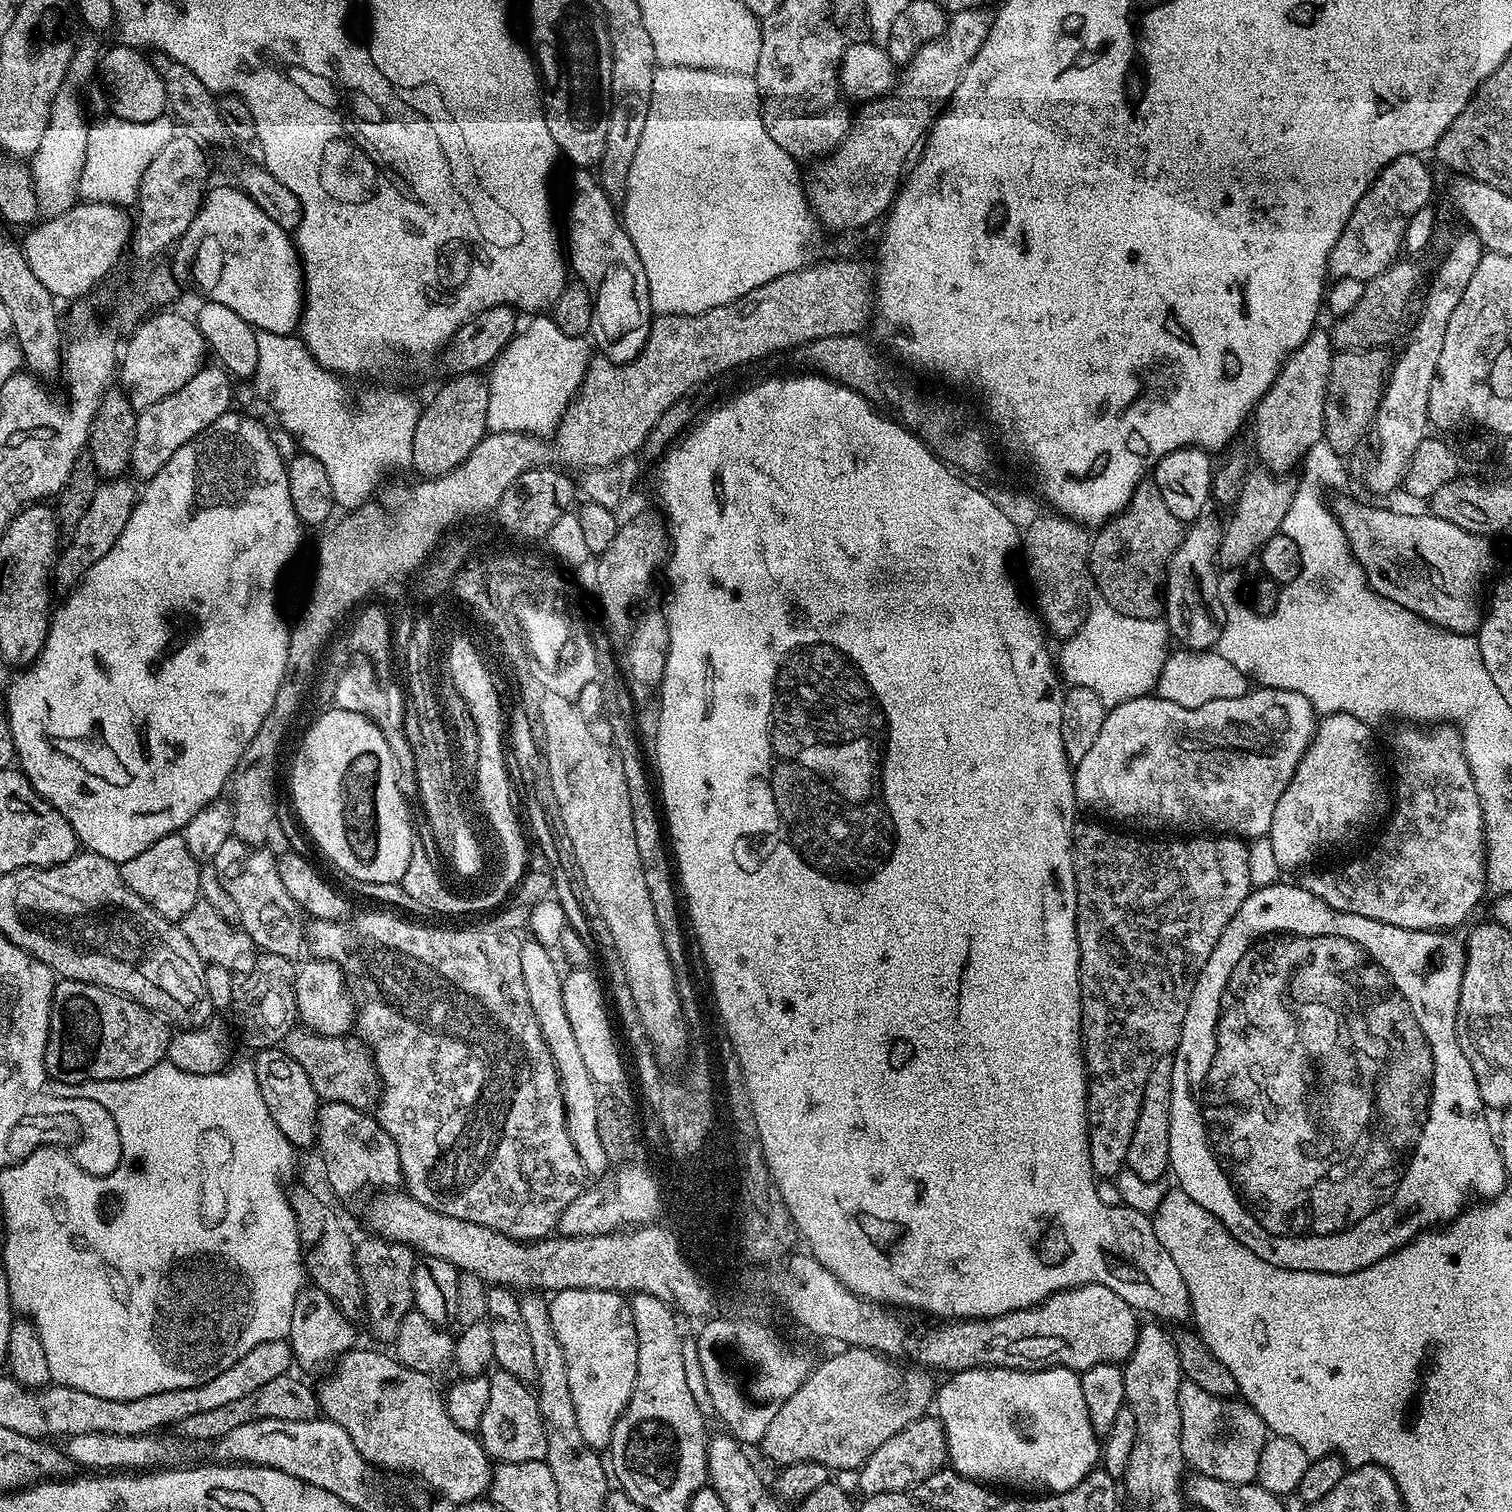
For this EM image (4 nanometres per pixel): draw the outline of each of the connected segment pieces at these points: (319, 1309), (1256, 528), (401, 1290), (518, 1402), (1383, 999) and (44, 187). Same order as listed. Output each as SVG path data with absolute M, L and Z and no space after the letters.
M315 1286L301 1288L298 1298L294 1298L294 1314L290 1318L290 1330L286 1337L292 1347L295 1367L300 1367L301 1373L316 1372L327 1360L335 1361L344 1353L351 1352L358 1344L352 1324L353 1321L338 1310L330 1294Z
M1267 470L1259 471L1247 473L1240 496L1231 509L1232 517L1228 524L1226 520L1223 527L1218 560L1225 569L1243 569L1243 564L1251 556L1253 559L1264 543L1280 532L1282 518L1286 518L1286 510L1290 510L1290 502L1296 493L1296 484L1283 475Z
M372 1234L369 1240L355 1241L356 1269L360 1275L360 1281L364 1287L363 1311L368 1312L368 1324L372 1332L380 1340L395 1341L398 1334L398 1326L402 1326L402 1320L406 1314L413 1311L414 1290L412 1279L416 1269L417 1253L406 1244L399 1244L393 1240L382 1240Z
M499 1370L493 1373L488 1376L490 1399L486 1402L486 1411L482 1414L482 1422L478 1429L478 1439L485 1452L493 1461L505 1464L544 1460L546 1430L536 1392L525 1381L514 1378L514 1374Z
M1277 882L1264 888L1253 887L1249 892L1246 902L1238 906L1238 914L1230 918L1230 926L1222 930L1222 938L1218 938L1218 946L1210 954L1206 966L1202 966L1198 982L1190 994L1190 1002L1186 1010L1186 1018L1182 1026L1182 1038L1178 1042L1174 1053L1174 1078L1172 1079L1172 1097L1170 1098L1170 1162L1168 1167L1171 1175L1176 1175L1175 1183L1202 1210L1210 1210L1226 1230L1246 1250L1258 1254L1262 1262L1270 1262L1270 1266L1278 1266L1286 1270L1304 1270L1306 1272L1325 1272L1326 1274L1350 1274L1363 1268L1370 1267L1374 1262L1389 1256L1404 1244L1419 1236L1421 1232L1435 1229L1456 1219L1464 1211L1466 1205L1473 1199L1472 1195L1477 1192L1480 1198L1495 1198L1505 1191L1506 1177L1504 1174L1504 1163L1500 1157L1494 1132L1488 1129L1488 1120L1484 1117L1486 1105L1480 1091L1478 1082L1474 1078L1474 1070L1470 1070L1470 1062L1466 1062L1466 1054L1462 1054L1462 1046L1456 1037L1456 1011L1458 1010L1458 994L1462 974L1464 973L1464 957L1466 955L1466 944L1448 930L1438 932L1427 932L1426 930L1406 930L1402 926L1390 926L1386 922L1374 922L1374 918L1362 918L1362 914L1346 914L1326 906L1322 898L1310 894L1299 883L1284 884Z
M84 44L75 49L72 61L68 64L68 77L52 103L50 118L46 122L45 133L38 142L38 148L30 157L30 171L32 173L32 187L36 190L36 197L40 203L40 211L45 217L57 216L70 210L77 203L80 194L80 178L82 176L82 162L86 160L86 134L89 121L84 120L84 112L80 109L80 100L76 97L76 87L84 84L94 72L94 61L98 51L92 44Z

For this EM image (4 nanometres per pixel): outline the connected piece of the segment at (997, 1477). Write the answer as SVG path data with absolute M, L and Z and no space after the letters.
M971 1368L961 1372L951 1373L944 1385L939 1385L934 1396L934 1408L938 1413L938 1419L944 1427L944 1437L948 1443L948 1464L951 1471L959 1476L965 1476L968 1480L979 1480L981 1484L989 1486L1000 1486L1005 1484L1005 1489L1020 1490L1016 1488L1045 1488L1043 1491L1048 1494L1065 1492L1082 1482L1086 1474L1097 1467L1102 1460L1102 1440L1096 1435L1094 1426L1090 1426L1090 1414L1086 1410L1086 1398L1082 1398L1082 1382L1079 1375L1070 1368L1043 1368L1037 1372L1023 1372L1013 1368Z

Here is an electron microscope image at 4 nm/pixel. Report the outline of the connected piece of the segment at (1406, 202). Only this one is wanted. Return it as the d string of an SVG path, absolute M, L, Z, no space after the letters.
M1419 155L1394 158L1358 198L1358 206L1354 206L1354 214L1350 214L1342 238L1338 238L1328 259L1328 274L1333 281L1354 278L1367 282L1397 263L1410 218L1429 207L1431 201L1432 172L1420 160Z

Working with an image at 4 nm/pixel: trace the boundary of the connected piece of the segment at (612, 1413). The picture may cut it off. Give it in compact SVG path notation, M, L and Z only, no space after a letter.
M567 1288L561 1292L555 1293L548 1300L548 1309L550 1310L550 1322L554 1326L554 1334L562 1346L562 1354L566 1354L566 1378L570 1378L570 1398L574 1406L574 1414L578 1418L578 1430L582 1430L582 1438L592 1448L604 1450L611 1445L614 1426L618 1418L626 1410L626 1406L632 1400L632 1391L636 1385L636 1375L638 1374L638 1334L634 1334L634 1314L632 1305L619 1292L603 1292L597 1288Z

